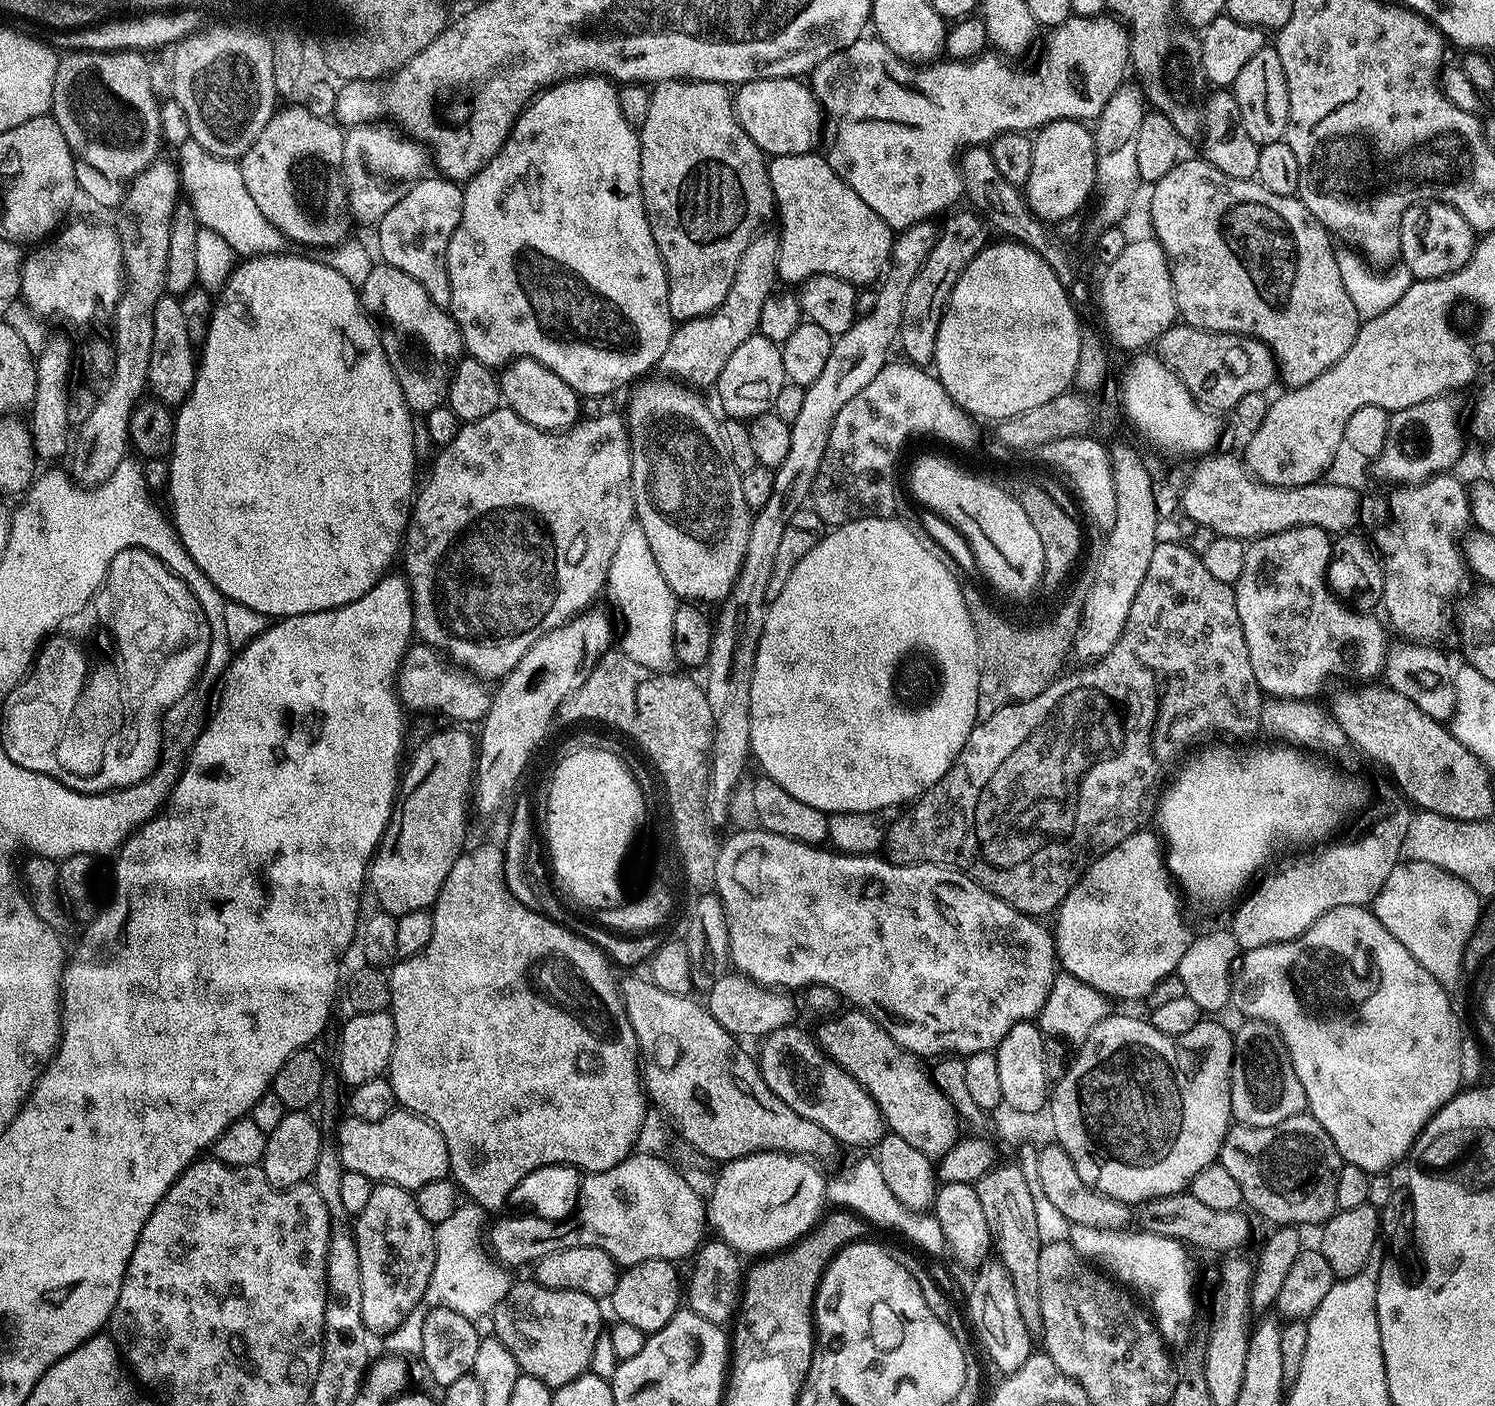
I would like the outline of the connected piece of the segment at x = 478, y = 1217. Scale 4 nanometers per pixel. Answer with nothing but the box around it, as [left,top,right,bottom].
[384,1204,512,1358]

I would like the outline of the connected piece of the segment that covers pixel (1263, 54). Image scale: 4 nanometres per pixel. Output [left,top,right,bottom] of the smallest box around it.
[1230,46,1288,146]

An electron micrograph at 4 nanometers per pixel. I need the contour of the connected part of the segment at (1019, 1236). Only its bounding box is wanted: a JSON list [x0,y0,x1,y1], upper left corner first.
[974,1163,1044,1334]

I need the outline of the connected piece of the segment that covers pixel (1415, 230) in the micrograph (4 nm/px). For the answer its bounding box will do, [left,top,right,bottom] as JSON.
[1399,198,1478,280]

